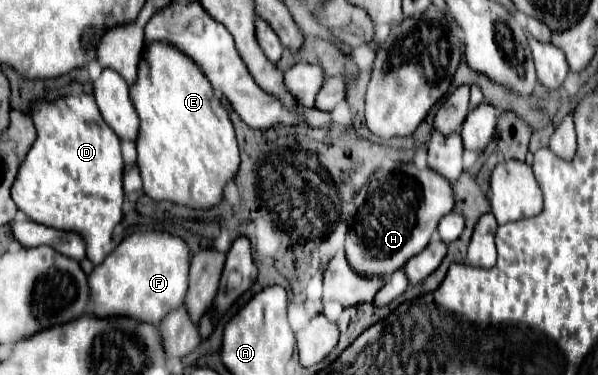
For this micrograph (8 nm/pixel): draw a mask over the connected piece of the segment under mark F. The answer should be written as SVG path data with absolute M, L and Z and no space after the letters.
M135 231L127 235L113 253L105 257L101 265L93 269L89 275L89 287L93 291L93 313L95 315L133 315L137 321L147 321L153 325L159 325L159 321L173 311L173 307L179 307L185 301L187 287L189 287L189 263L191 263L191 251L189 243L173 235L169 231Z

